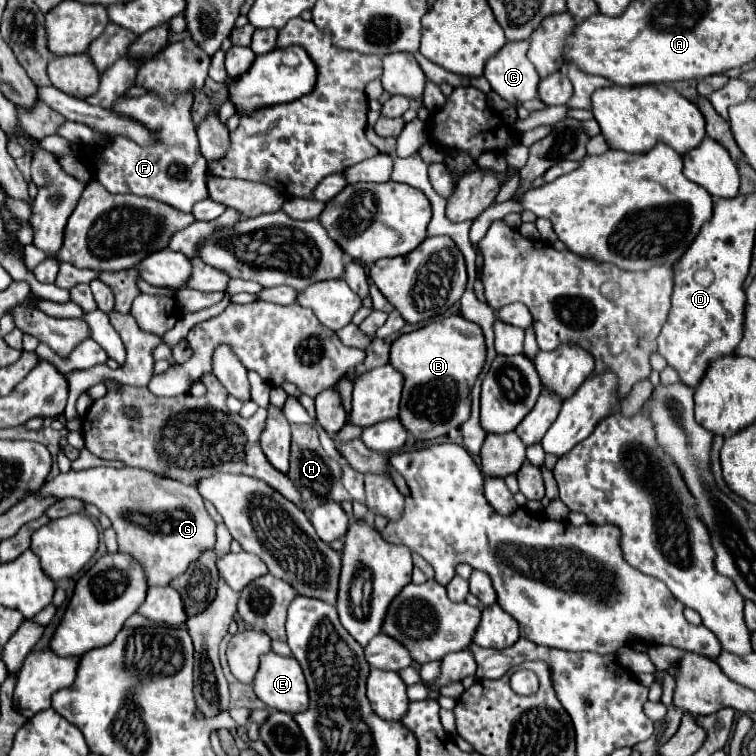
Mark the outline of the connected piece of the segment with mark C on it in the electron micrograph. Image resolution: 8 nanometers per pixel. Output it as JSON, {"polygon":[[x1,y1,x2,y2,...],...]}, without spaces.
{"polygon":[[506,42,506,46,488,60,484,76,492,90,508,104,522,106,538,94,538,72,526,56,528,42]]}

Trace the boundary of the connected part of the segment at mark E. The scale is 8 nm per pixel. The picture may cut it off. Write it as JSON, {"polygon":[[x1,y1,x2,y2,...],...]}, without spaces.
{"polygon":[[268,652,260,658,260,670,254,678,256,696,270,708,286,714,306,712,310,698,302,668,296,658,284,658]]}

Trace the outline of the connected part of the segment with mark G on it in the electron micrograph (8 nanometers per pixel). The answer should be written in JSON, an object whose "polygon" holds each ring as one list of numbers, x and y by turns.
{"polygon":[[90,468,70,470,48,480,38,492,40,496,80,498,100,508,112,522,118,536,118,550,130,554,142,568,148,586,168,586,176,576,184,574,202,552,216,546,216,522,204,508,204,500,196,486,178,484,164,476,140,468]]}

